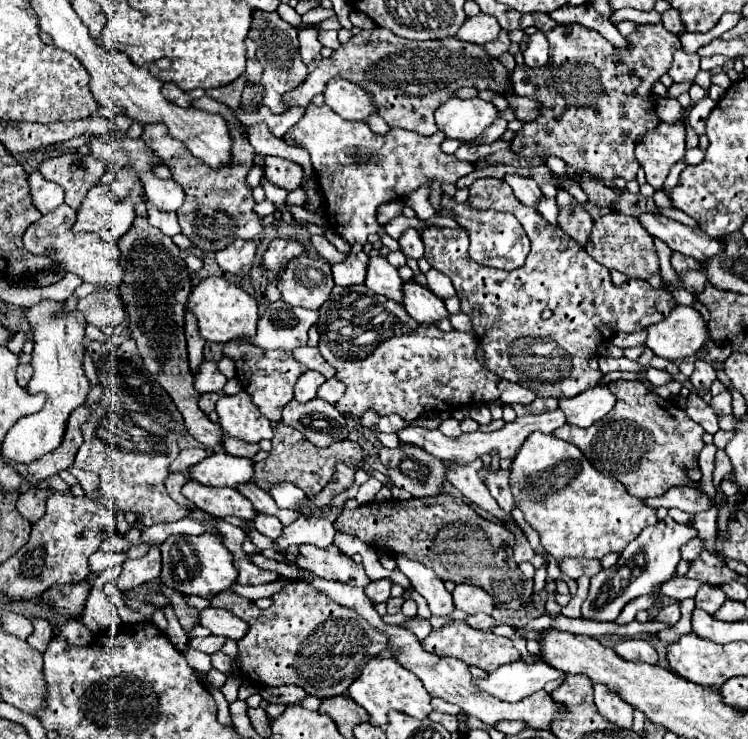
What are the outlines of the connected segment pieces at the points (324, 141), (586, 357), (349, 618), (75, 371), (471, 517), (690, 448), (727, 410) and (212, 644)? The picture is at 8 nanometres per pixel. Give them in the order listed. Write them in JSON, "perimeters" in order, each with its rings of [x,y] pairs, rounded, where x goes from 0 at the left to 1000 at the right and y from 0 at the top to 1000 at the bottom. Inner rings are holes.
{"perimeters":[[[[414,139],[409,147],[409,156],[380,183],[380,191],[385,196],[406,199],[420,223],[425,256],[433,267],[430,283],[439,294],[439,302],[449,310],[449,315],[463,323],[468,332],[473,329],[489,329],[495,315],[505,315],[503,302],[503,283],[527,269],[537,269],[564,253],[570,245],[588,245],[588,248],[610,248],[615,240],[634,231],[634,223],[612,218],[607,210],[591,207],[588,196],[583,196],[583,180],[575,185],[561,185],[559,180],[545,180],[540,175],[521,175],[516,183],[500,180],[487,164],[463,164],[455,156],[444,153],[439,142],[420,142]]],[[[639,242],[628,253],[628,277],[647,280],[647,283],[666,283],[684,288],[701,307],[709,323],[709,342],[701,361],[687,367],[668,367],[655,364],[639,356],[631,356],[626,348],[626,321],[620,310],[599,310],[599,307],[570,307],[564,313],[564,326],[570,334],[570,353],[588,369],[604,378],[610,391],[610,402],[615,405],[615,418],[631,434],[634,453],[647,478],[647,497],[663,505],[668,513],[679,513],[687,518],[711,526],[717,537],[767,537],[789,524],[797,524],[805,502],[799,499],[799,467],[816,461],[824,453],[824,445],[832,451],[858,448],[880,434],[885,434],[906,410],[901,407],[898,396],[890,391],[874,391],[866,380],[858,378],[837,378],[832,388],[824,388],[816,378],[816,367],[797,356],[778,332],[773,332],[765,321],[759,321],[749,307],[735,304],[714,280],[695,277],[690,272],[684,256],[674,250],[674,242]],[[735,418],[741,429],[727,434],[722,424]]],[[[393,786],[377,800],[364,805],[364,819],[358,824],[345,824],[337,813],[313,805],[313,802],[291,802],[286,811],[281,811],[283,821],[299,821],[316,829],[321,838],[332,840],[334,851],[332,857],[321,865],[318,870],[318,889],[324,894],[324,916],[332,919],[340,927],[361,927],[361,930],[374,930],[374,927],[401,927],[412,940],[422,940],[428,946],[433,943],[447,943],[457,940],[484,911],[487,900],[503,889],[519,870],[519,862],[492,846],[473,824],[457,821],[449,813],[444,813],[436,802],[404,789]]],[[[53,407],[51,413],[32,415],[32,432],[40,437],[43,445],[43,513],[35,524],[35,529],[56,529],[61,532],[61,545],[51,559],[32,562],[16,581],[8,586],[5,599],[3,599],[3,618],[11,624],[27,624],[37,627],[59,613],[67,613],[80,602],[86,591],[86,575],[91,562],[107,551],[115,543],[115,535],[120,529],[118,513],[112,507],[110,497],[110,483],[112,483],[112,426],[104,421],[86,421],[88,410],[86,407]],[[80,424],[80,429],[78,429]]],[[[588,667],[570,675],[545,675],[545,678],[521,675],[513,681],[492,681],[492,683],[481,683],[479,689],[457,691],[447,710],[449,710],[449,719],[473,724],[495,740],[519,740],[524,751],[537,748],[543,754],[564,759],[570,767],[588,767],[586,781],[591,786],[604,786],[610,792],[626,789],[626,792],[644,794],[660,811],[663,821],[671,821],[674,816],[684,813],[684,824],[693,827],[711,813],[714,786],[703,783],[693,770],[693,765],[687,767],[684,762],[684,721],[679,721],[679,716],[674,716],[671,708],[644,702],[628,683],[623,683],[612,673]]],[[[821,516],[813,521],[813,526],[826,540],[818,559],[786,581],[757,572],[738,589],[775,605],[783,621],[802,640],[824,645],[848,673],[882,673],[882,667],[893,664],[901,656],[922,656],[917,635],[933,632],[933,613],[941,605],[941,581],[920,567],[909,551],[904,564],[896,562],[890,543],[882,548],[882,540],[869,532],[858,516]]],[[[965,529],[963,535],[952,537],[949,551],[957,556],[957,562],[979,562],[979,535],[976,535],[976,529]]],[[[281,859],[281,862],[273,862],[273,865],[259,862],[259,865],[254,867],[254,873],[257,873],[259,878],[273,881],[273,884],[278,884],[278,886],[291,884],[299,870],[302,870],[302,862],[289,862],[289,859]]]]}

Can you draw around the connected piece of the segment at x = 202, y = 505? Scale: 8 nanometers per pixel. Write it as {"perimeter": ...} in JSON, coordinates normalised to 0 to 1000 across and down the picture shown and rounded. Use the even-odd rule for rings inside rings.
{"perimeter":[[[251,651],[241,664],[251,678],[257,678],[267,691],[283,697],[283,700],[321,700],[329,705],[337,705],[340,686],[337,681],[321,670],[316,662],[283,662],[275,656],[267,656],[262,651]]]}

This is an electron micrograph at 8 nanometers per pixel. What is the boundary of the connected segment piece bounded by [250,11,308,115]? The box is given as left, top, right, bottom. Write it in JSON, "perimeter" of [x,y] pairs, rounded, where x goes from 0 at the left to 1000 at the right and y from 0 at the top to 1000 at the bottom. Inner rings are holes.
{"perimeter":[[[342,15],[342,23],[337,28],[337,39],[334,39],[334,50],[342,55],[345,61],[345,72],[342,77],[348,80],[353,99],[350,99],[350,115],[356,118],[356,129],[353,129],[353,142],[366,153],[374,156],[380,153],[385,145],[385,139],[380,139],[380,129],[393,123],[396,115],[404,115],[409,101],[412,101],[412,91],[404,85],[401,69],[398,69],[398,42],[377,28],[372,23],[372,18],[353,18],[353,15]]]}

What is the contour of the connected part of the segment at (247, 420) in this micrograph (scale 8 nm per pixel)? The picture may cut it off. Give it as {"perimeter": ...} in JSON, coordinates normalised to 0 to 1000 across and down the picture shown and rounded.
{"perimeter":[[[332,532],[299,535],[289,545],[294,575],[305,591],[324,594],[329,599],[348,599],[364,591],[361,570],[342,553]]]}

